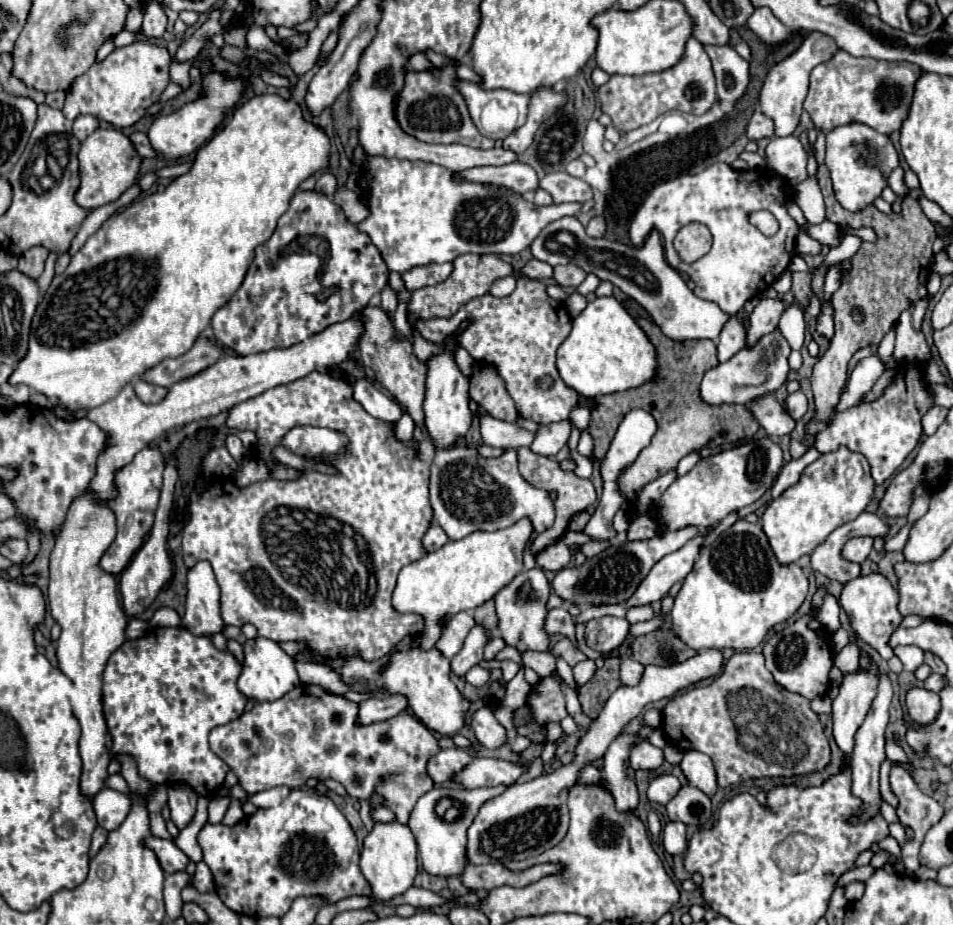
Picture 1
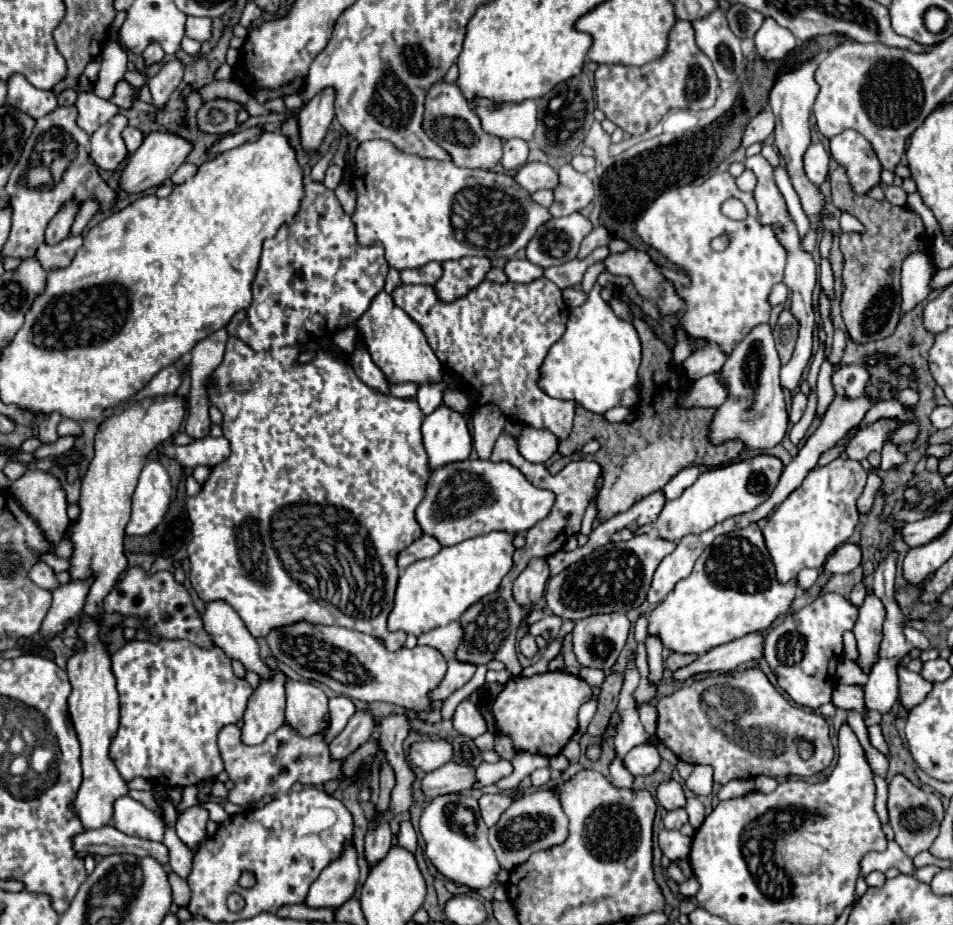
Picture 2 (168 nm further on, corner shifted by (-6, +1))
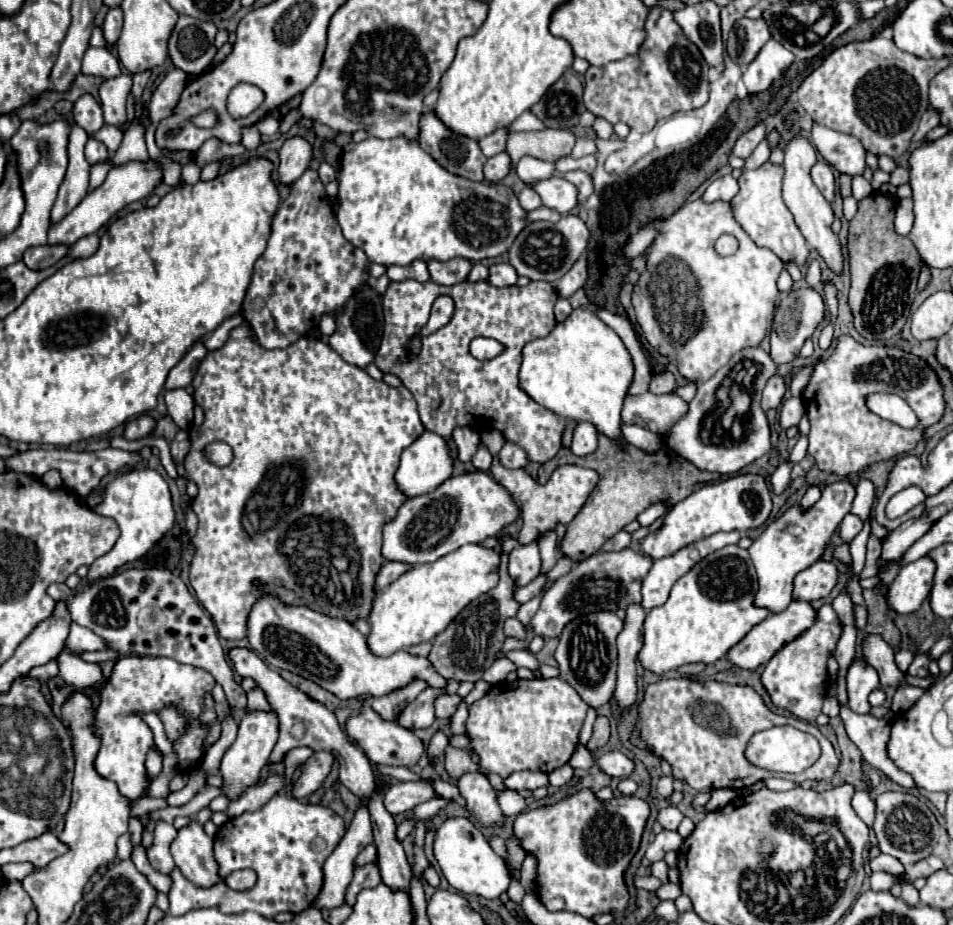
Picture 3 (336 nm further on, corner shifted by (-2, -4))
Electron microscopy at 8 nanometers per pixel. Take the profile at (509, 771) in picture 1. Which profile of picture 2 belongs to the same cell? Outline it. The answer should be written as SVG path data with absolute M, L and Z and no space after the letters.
M448 762L444 768L426 774L422 780L422 790L428 798L436 798L442 794L464 794L472 792L476 784L476 768L464 762Z

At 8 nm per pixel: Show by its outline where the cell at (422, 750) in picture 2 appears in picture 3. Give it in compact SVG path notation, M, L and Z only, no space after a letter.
M362 703L360 711L356 715L350 715L344 723L344 731L348 733L350 739L354 739L354 743L364 751L364 755L374 761L374 763L382 763L382 765L414 765L418 763L418 759L424 753L424 745L422 741L410 731L404 729L400 725L396 725L394 721L384 721L372 707L370 703Z

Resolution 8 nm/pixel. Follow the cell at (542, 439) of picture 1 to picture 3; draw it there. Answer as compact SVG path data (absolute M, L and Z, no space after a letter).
M506 443L500 453L498 453L498 461L508 467L508 469L518 469L518 467L524 467L528 463L528 459L524 457L524 449L520 449L518 445L512 445L512 443Z

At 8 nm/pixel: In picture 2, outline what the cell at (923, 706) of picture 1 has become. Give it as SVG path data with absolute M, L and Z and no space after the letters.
M898 668L898 678L900 678L900 702L906 710L918 706L932 690L932 682L924 680L920 674L910 672L906 668Z

